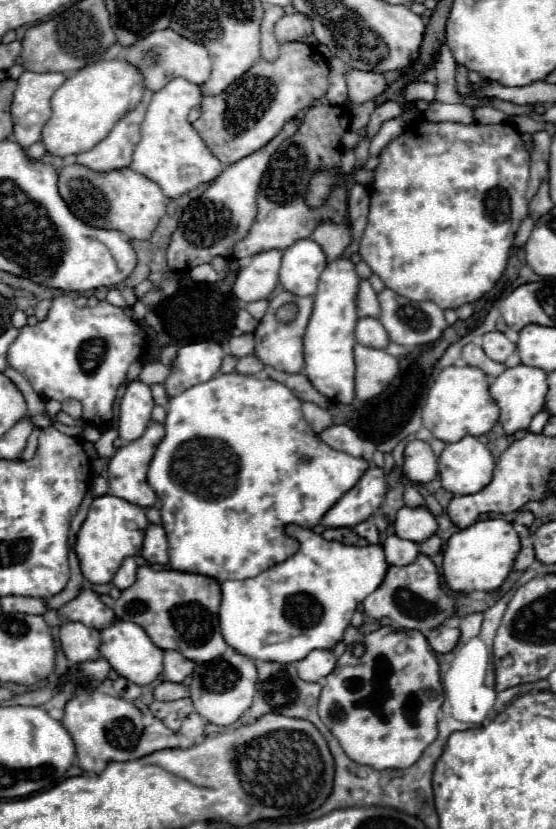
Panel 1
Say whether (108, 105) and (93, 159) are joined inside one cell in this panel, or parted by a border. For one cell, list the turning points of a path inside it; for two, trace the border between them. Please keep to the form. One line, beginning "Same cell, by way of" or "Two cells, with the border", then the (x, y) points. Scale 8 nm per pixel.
Two cells, with the border (72, 158), (81, 152), (91, 150), (93, 146), (103, 141), (117, 125), (117, 122), (122, 120), (141, 103), (146, 89)

